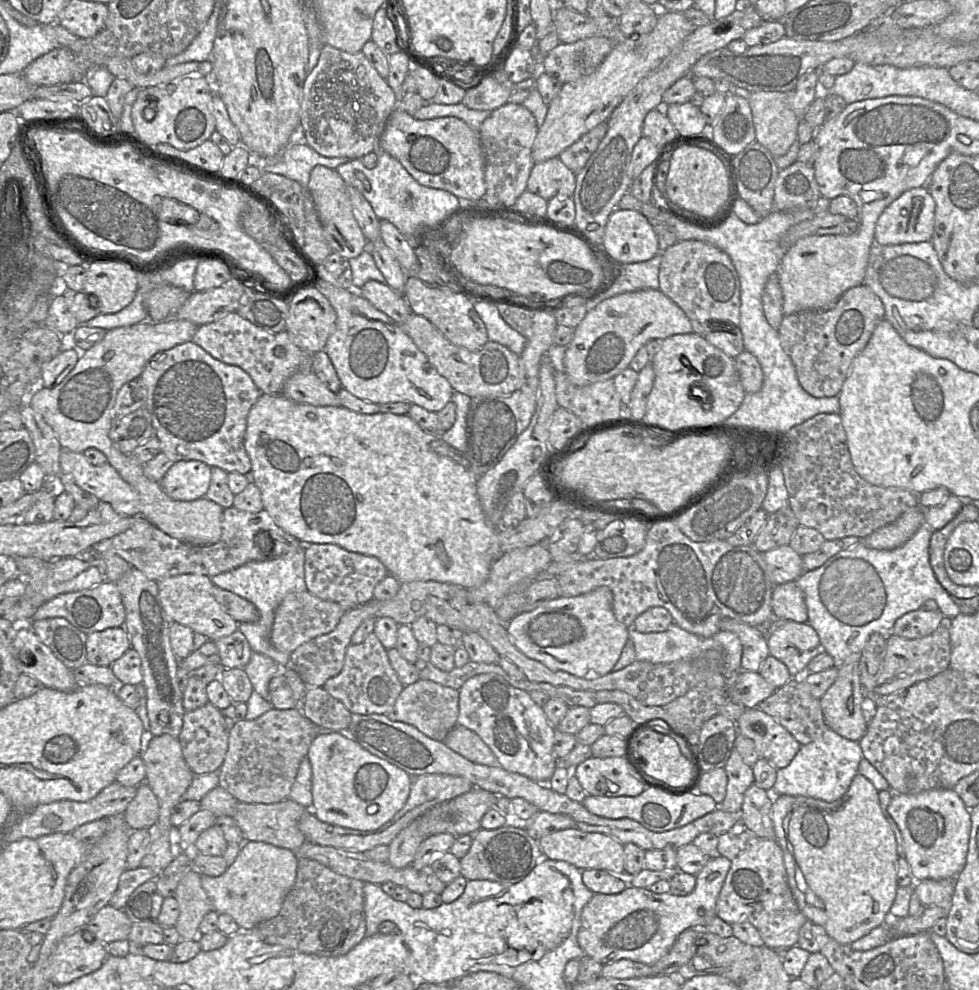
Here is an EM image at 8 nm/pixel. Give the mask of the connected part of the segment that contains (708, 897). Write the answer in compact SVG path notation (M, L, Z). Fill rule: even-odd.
M714 855L696 875L694 890L685 896L671 893L654 893L648 888L628 886L618 894L594 894L581 913L581 926L577 935L579 946L585 955L602 965L628 959L653 965L668 953L680 933L689 928L706 928L716 915L716 904L731 862L728 858Z

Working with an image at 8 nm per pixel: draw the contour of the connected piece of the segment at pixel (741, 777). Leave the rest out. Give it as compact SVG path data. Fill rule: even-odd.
M733 748L724 767L728 777L726 797L719 808L730 813L740 813L747 789L754 784L752 767L745 764L739 752Z

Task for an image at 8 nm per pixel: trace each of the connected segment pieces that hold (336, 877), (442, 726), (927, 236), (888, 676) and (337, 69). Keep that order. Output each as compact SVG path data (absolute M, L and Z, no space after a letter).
M298 859L297 877L286 896L277 916L264 921L252 930L241 930L256 934L271 945L281 945L306 954L317 956L341 956L352 950L366 937L364 912L364 882L335 873L330 868L312 859Z
M419 679L405 686L392 709L386 716L416 727L423 734L436 741L443 741L458 724L459 690L446 687L431 680Z
M927 187L903 192L879 216L874 239L880 245L929 242L934 231L935 202Z
M944 616L938 628L923 638L907 639L891 634L887 638L886 653L876 675L873 692L887 696L905 690L950 668L952 619Z
M325 44L302 90L300 124L305 143L324 157L361 159L379 150L379 141L398 100L362 51L350 54Z

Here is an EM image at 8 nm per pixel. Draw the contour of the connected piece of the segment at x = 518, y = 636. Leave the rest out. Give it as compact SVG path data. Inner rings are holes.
M607 586L571 597L558 597L537 608L517 614L507 625L514 645L528 658L539 661L553 671L565 671L576 677L599 677L612 671L629 639L628 627L619 622L613 612L613 593Z

